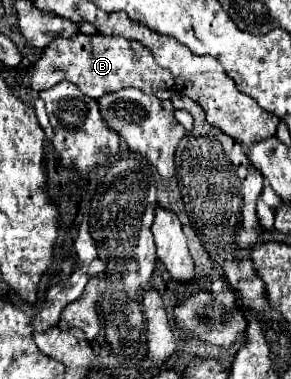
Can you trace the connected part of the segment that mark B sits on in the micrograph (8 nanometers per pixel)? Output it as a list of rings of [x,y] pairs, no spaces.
[[[76,33],[74,37],[68,39],[66,37],[52,39],[44,47],[42,57],[34,63],[34,67],[24,73],[16,73],[16,79],[22,85],[28,85],[36,91],[44,91],[66,79],[78,85],[80,91],[92,99],[100,99],[106,93],[114,93],[124,87],[136,87],[142,93],[160,99],[170,99],[176,93],[172,73],[154,61],[154,55],[146,45],[124,37],[82,35],[82,33]]]

